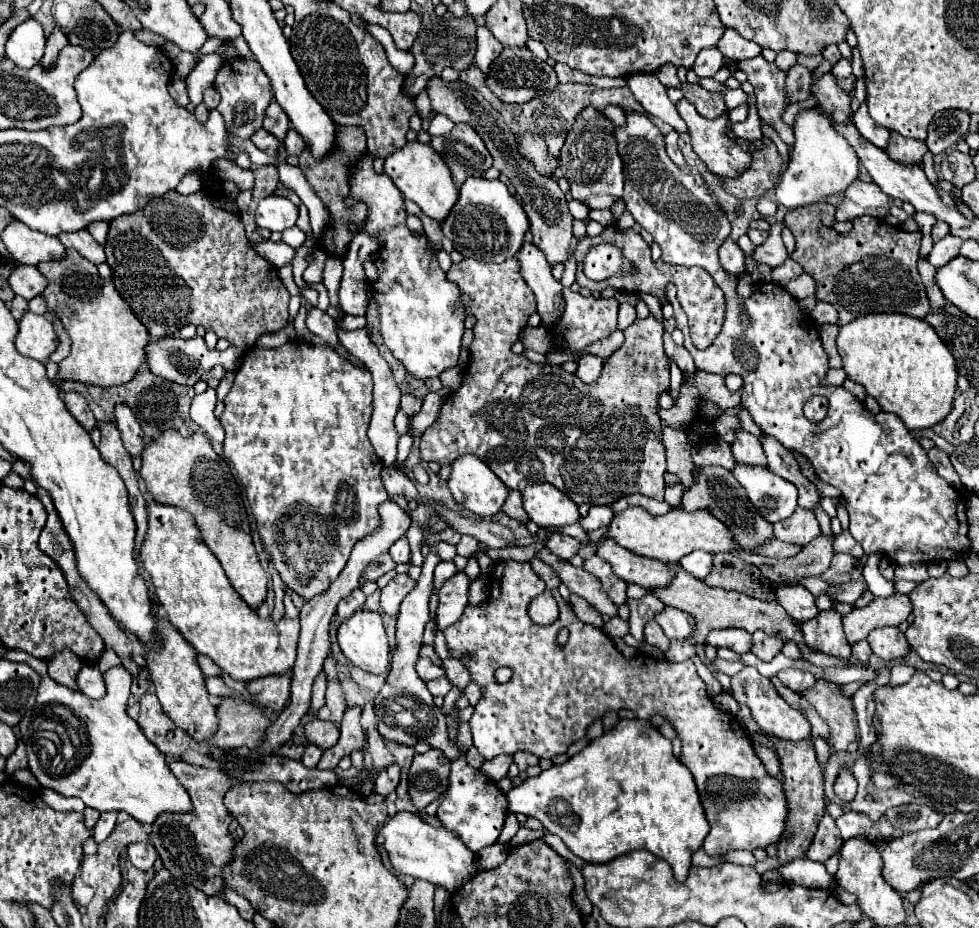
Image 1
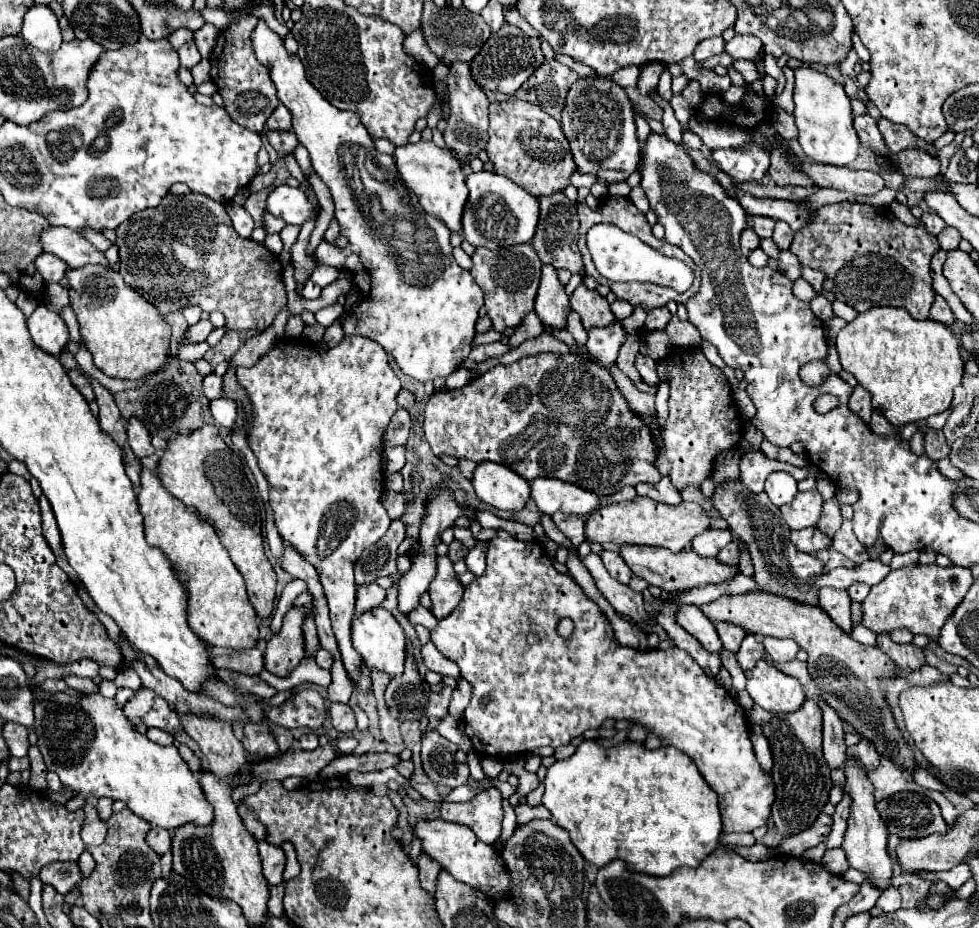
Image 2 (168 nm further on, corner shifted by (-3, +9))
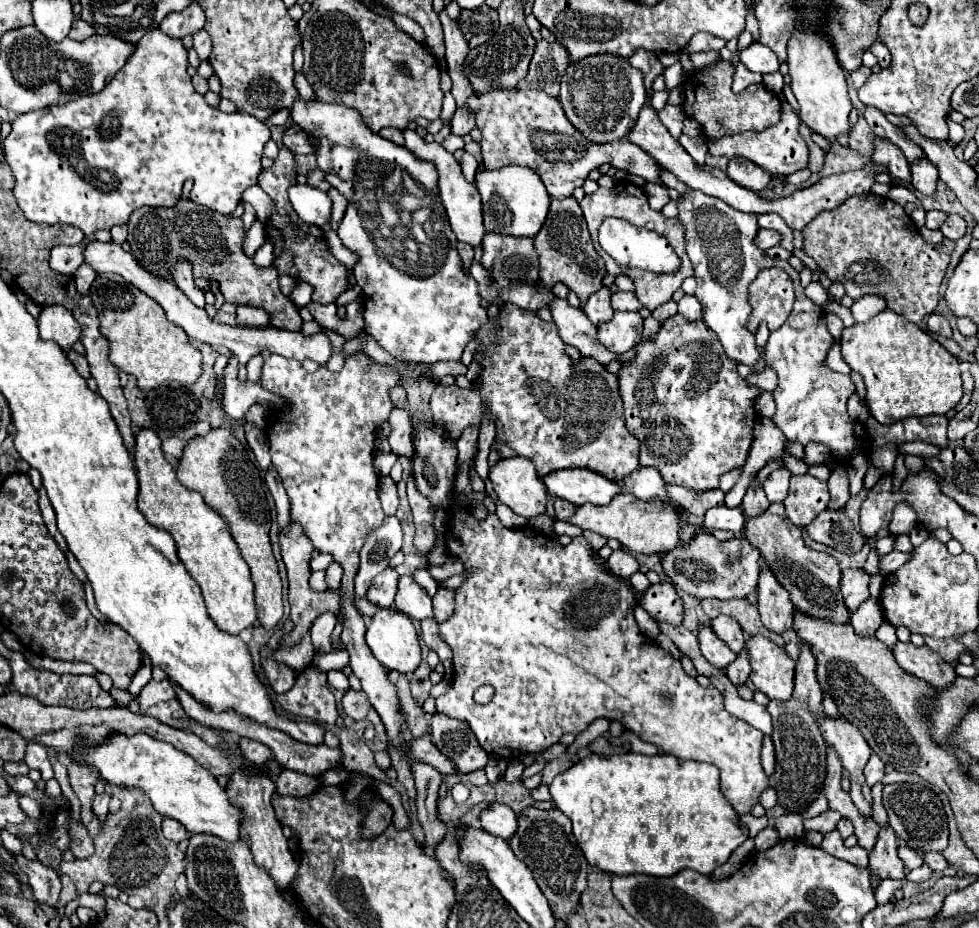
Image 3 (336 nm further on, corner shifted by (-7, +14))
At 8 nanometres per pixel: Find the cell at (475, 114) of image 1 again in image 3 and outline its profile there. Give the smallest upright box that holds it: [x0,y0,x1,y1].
[535,196,605,304]

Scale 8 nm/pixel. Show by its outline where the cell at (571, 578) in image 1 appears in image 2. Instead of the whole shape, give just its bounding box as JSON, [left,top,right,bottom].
[583,553,651,623]

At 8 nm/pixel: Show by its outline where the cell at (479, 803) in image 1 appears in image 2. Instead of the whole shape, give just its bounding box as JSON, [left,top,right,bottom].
[439,789,501,843]

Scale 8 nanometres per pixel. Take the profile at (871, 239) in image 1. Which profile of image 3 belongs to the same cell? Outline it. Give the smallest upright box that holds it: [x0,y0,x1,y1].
[803,194,955,324]

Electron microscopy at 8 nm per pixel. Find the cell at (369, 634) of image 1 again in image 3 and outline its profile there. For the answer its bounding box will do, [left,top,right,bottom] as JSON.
[365,608,421,674]

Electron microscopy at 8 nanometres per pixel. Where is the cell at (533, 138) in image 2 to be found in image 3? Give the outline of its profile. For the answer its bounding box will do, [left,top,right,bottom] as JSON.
[469,90,659,198]

